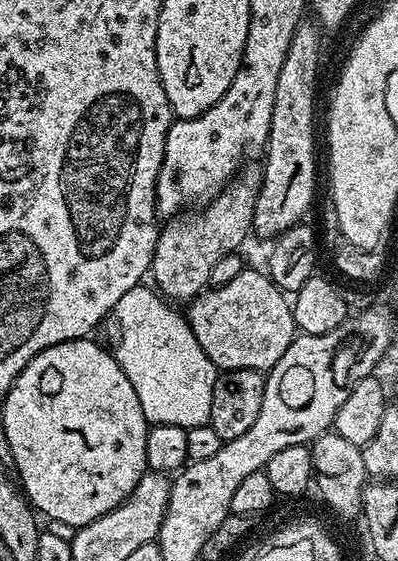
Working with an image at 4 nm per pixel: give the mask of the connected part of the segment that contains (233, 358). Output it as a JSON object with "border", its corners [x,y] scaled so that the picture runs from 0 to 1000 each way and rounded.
{"border":[[[611,478],[578,503],[500,524],[467,553],[467,569],[495,611],[558,663],[673,663],[711,638],[744,601],[736,547],[716,522],[661,483]]]}

